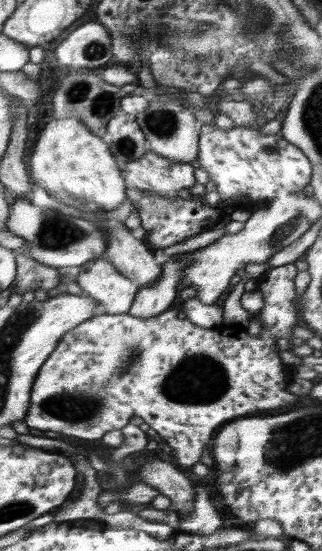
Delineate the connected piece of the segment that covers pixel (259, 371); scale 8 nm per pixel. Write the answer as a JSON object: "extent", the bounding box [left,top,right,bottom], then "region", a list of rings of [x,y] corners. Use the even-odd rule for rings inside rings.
{"extent":[23,263,299,470],"region":[[[287,263],[269,269],[263,275],[257,289],[264,298],[259,314],[265,325],[257,337],[251,337],[243,330],[195,326],[189,319],[179,318],[180,311],[172,307],[146,319],[128,312],[93,315],[64,334],[59,346],[41,365],[31,386],[31,404],[23,422],[29,429],[60,432],[83,439],[87,446],[107,432],[123,429],[131,418],[138,416],[151,427],[152,433],[159,433],[167,448],[171,447],[177,465],[185,470],[191,469],[201,462],[205,446],[226,424],[297,402],[297,396],[287,392],[287,378],[294,376],[294,368],[279,357],[275,338],[293,338],[293,328],[299,324],[298,297],[294,287],[298,272],[294,263]]]}

